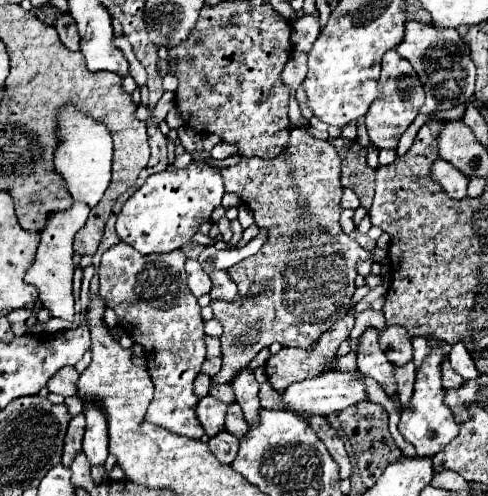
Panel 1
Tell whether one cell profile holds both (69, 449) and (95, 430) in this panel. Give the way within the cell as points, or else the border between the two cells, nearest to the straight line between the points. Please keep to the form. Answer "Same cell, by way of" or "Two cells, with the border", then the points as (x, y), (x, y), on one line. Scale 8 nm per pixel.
Two cells, with the border (82, 451), (82, 439), (84, 436), (86, 426), (86, 418), (84, 413)

